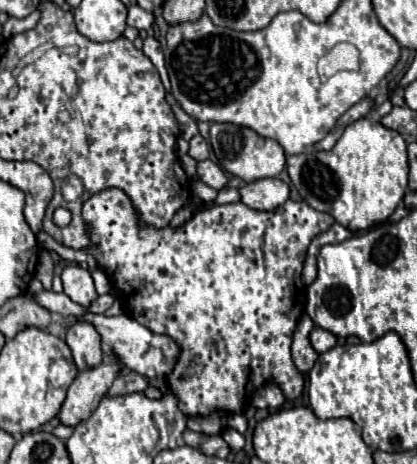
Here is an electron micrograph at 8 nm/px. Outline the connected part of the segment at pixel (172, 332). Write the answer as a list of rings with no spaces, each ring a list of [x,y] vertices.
[[[106,189],[106,191],[100,191],[100,193],[92,195],[84,203],[84,219],[92,227],[92,245],[86,251],[98,259],[100,267],[110,277],[112,285],[116,287],[118,299],[124,307],[124,313],[130,315],[132,319],[136,319],[138,323],[146,325],[150,331],[166,333],[174,341],[180,343],[182,353],[178,357],[178,363],[176,363],[174,371],[168,375],[166,381],[168,381],[168,387],[178,397],[178,407],[186,415],[190,415],[190,417],[192,415],[208,415],[208,413],[220,411],[220,409],[228,411],[228,413],[244,413],[244,409],[248,405],[248,399],[254,393],[254,389],[258,389],[258,387],[262,387],[264,383],[270,383],[270,381],[274,381],[282,387],[286,399],[296,399],[302,393],[304,379],[298,373],[298,369],[294,367],[294,361],[292,361],[292,355],[290,355],[292,335],[294,335],[296,323],[304,315],[304,307],[306,307],[306,285],[302,283],[302,267],[304,267],[304,257],[306,257],[306,249],[308,249],[310,241],[334,223],[334,217],[330,213],[320,213],[320,211],[312,209],[306,201],[292,201],[292,199],[288,199],[284,205],[280,205],[274,211],[256,211],[256,209],[250,209],[244,203],[238,201],[238,203],[228,203],[228,205],[218,205],[218,207],[212,207],[212,209],[198,211],[190,221],[186,221],[178,229],[172,229],[172,227],[138,229],[138,215],[136,215],[130,199],[126,197],[126,193],[120,191],[120,189]]]

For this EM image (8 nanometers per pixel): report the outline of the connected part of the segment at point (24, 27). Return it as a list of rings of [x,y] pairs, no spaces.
[[[33,11],[28,17],[23,19],[17,19],[9,17],[6,23],[3,24],[2,35],[5,39],[9,39],[11,36],[28,31],[32,29],[40,19],[40,13]]]

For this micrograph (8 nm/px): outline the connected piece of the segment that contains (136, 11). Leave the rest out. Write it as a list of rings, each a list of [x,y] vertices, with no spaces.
[[[130,5],[128,7],[128,19],[126,19],[126,23],[130,27],[136,27],[136,29],[150,29],[154,25],[154,15],[148,13],[148,11],[144,11],[138,5]]]

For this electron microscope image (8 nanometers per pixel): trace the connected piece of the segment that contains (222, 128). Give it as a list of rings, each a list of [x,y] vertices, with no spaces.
[[[212,123],[210,127],[210,143],[214,149],[214,155],[218,157],[218,163],[222,169],[228,173],[244,179],[244,181],[256,181],[264,177],[276,177],[286,165],[286,155],[284,149],[274,141],[260,137],[256,131],[240,125],[230,125],[230,123]]]

